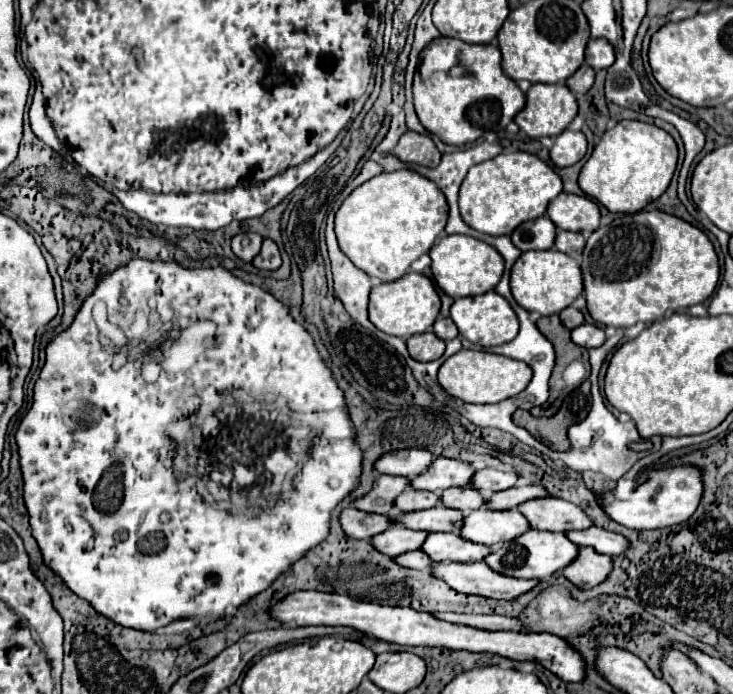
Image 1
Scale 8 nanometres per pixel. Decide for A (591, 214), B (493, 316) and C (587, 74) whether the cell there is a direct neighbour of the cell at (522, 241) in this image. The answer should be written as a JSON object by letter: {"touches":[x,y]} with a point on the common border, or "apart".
{"A":{"touches":[551,221]},"B":"apart","C":"apart"}

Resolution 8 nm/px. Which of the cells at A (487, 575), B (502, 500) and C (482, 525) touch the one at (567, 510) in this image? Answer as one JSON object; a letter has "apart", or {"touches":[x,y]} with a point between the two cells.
{"A":"apart","B":{"touches":[533,499]},"C":{"touches":[524,517]}}

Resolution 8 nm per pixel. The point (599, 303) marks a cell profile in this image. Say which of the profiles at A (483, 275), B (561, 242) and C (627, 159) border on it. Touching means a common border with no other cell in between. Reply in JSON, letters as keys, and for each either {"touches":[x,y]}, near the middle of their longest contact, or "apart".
{"A":"apart","B":{"touches":[583,249]},"C":{"touches":[632,213]}}

